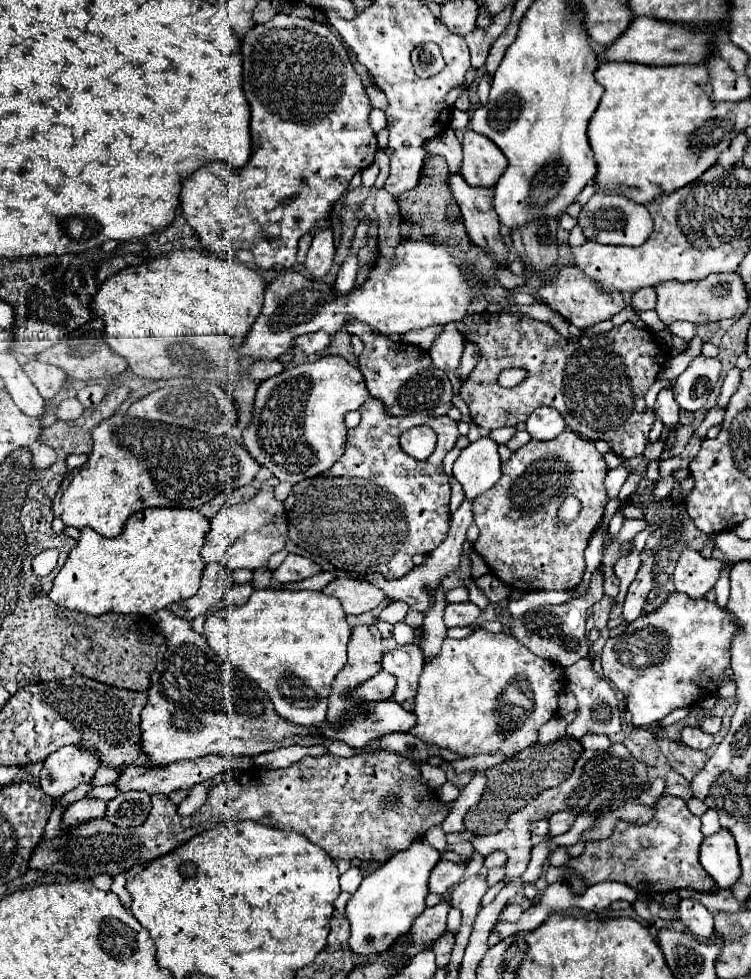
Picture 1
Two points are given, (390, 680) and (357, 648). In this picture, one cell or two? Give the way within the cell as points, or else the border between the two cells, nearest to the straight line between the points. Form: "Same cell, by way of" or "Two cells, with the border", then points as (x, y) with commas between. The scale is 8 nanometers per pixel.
Two cells, with the border (363, 704), (362, 702), (347, 702), (346, 693), (383, 670)

